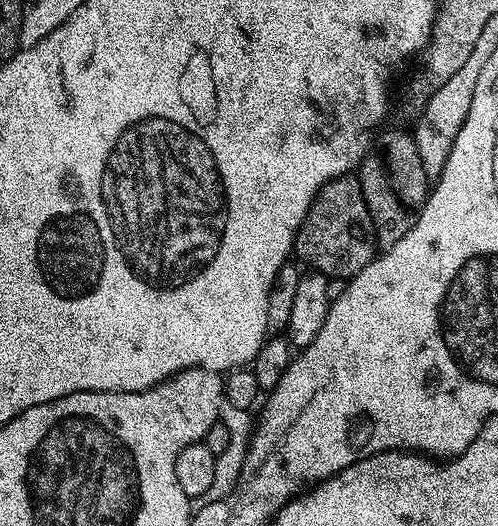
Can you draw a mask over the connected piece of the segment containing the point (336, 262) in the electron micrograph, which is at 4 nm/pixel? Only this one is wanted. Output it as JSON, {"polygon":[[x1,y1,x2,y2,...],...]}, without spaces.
{"polygon":[[344,176,323,185,305,220,299,225,293,254,296,259,300,258,298,261,304,267,307,265,314,273,324,274,329,280,350,280,377,257,375,238,375,222,363,195,363,186,358,177]]}

